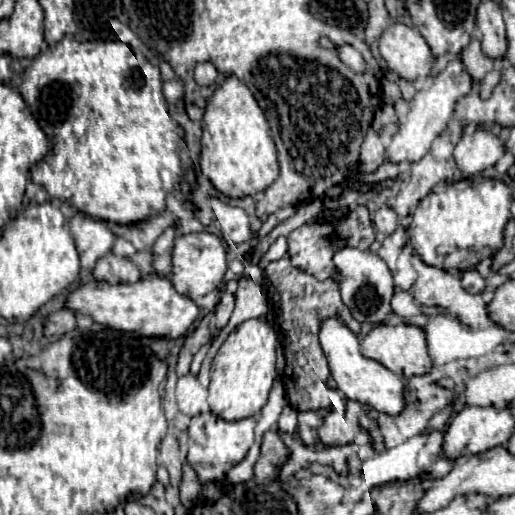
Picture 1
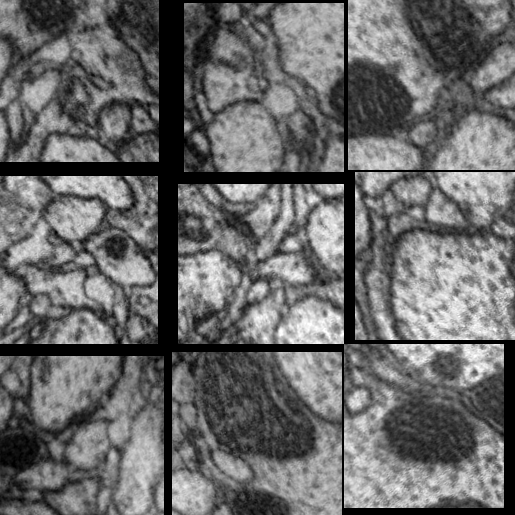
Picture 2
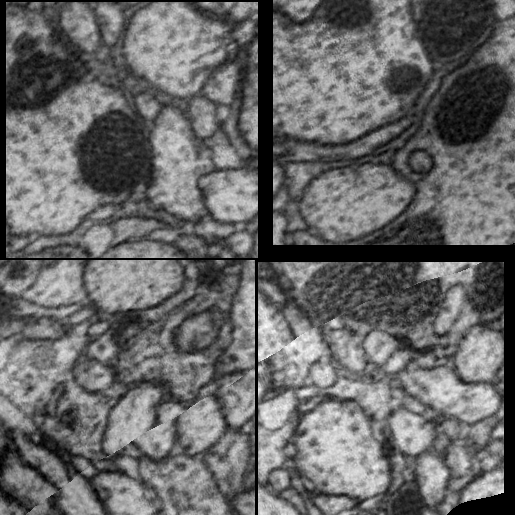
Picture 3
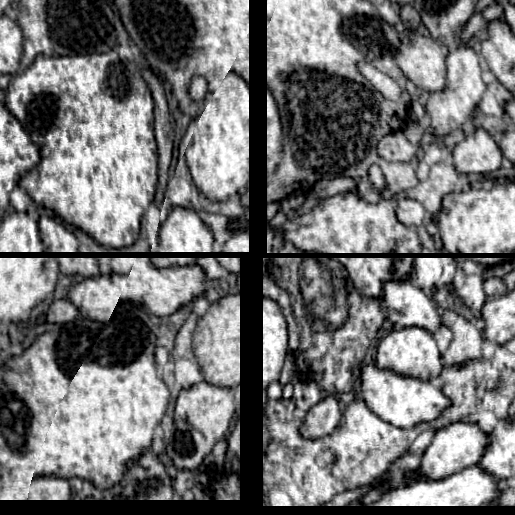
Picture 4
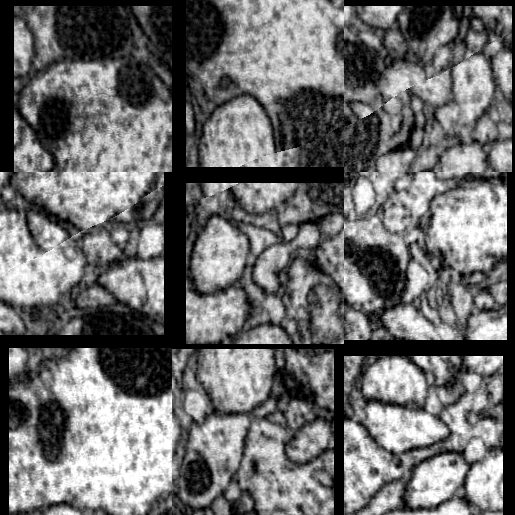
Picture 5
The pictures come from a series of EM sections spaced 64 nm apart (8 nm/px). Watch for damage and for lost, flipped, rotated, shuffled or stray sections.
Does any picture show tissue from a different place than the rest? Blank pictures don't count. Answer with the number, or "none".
none

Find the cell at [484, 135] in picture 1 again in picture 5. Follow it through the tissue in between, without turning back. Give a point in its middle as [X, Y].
[462, 165]

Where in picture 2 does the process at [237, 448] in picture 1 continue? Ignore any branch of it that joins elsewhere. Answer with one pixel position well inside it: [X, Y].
[231, 75]

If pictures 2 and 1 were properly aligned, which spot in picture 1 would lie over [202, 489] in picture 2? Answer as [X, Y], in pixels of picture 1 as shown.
[395, 51]

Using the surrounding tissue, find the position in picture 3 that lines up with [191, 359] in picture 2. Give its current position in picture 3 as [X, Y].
[353, 330]

